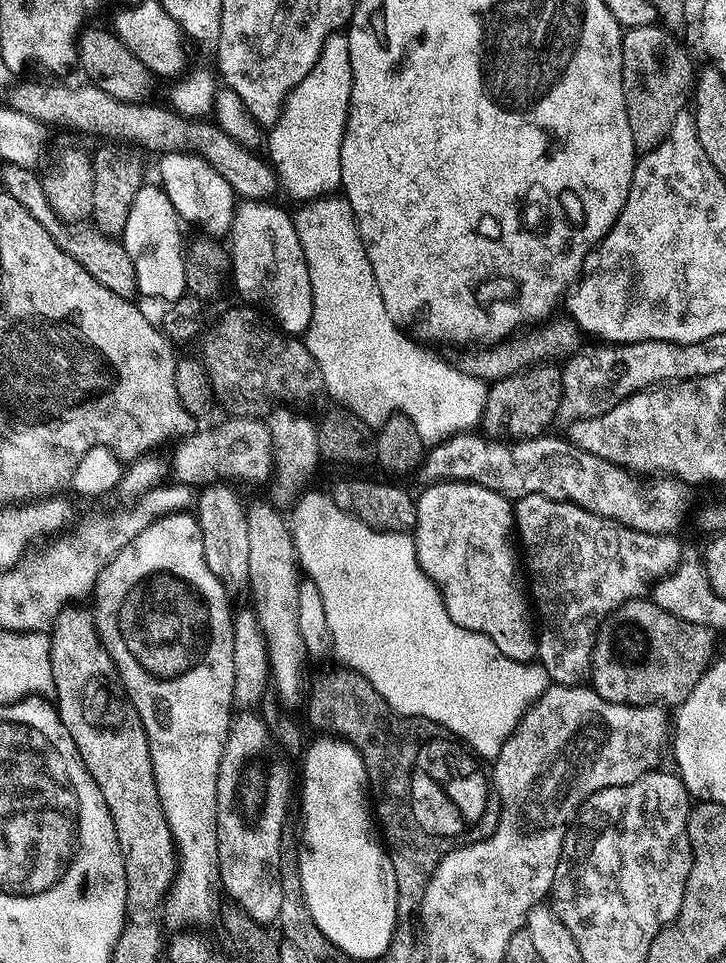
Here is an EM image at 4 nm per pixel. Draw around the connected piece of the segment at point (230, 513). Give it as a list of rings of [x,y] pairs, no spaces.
[[[212,484],[205,487],[196,500],[196,517],[202,534],[203,553],[206,566],[213,571],[229,595],[248,588],[250,572],[250,536],[247,529],[247,509],[237,494],[226,484]]]

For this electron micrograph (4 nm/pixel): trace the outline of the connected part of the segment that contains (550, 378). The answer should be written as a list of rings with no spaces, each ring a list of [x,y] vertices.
[[[543,364],[537,368],[526,370],[522,374],[514,374],[510,378],[495,381],[488,389],[488,397],[484,403],[484,413],[480,416],[479,427],[483,435],[496,441],[519,441],[543,437],[552,420],[557,419],[562,402],[562,371],[555,364]]]

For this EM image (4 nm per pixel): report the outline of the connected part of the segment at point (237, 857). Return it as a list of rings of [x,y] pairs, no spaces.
[[[244,710],[239,714],[233,715],[232,725],[228,728],[228,741],[222,750],[222,758],[218,766],[218,790],[216,791],[216,833],[218,834],[218,866],[220,867],[220,883],[223,891],[228,891],[227,899],[233,904],[237,904],[250,918],[254,918],[260,924],[269,926],[275,925],[280,918],[282,910],[282,882],[280,881],[280,842],[285,839],[284,819],[288,816],[288,791],[293,791],[294,780],[288,773],[288,768],[284,765],[285,757],[281,755],[275,744],[272,742],[270,730],[264,724],[264,719],[252,710]]]

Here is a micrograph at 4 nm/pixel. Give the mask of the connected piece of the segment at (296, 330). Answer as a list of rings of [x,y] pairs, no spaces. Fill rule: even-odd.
[[[245,199],[237,203],[233,214],[230,233],[230,280],[240,291],[241,301],[263,310],[280,331],[289,334],[303,334],[308,331],[314,302],[310,290],[310,270],[306,266],[306,254],[302,250],[302,242],[298,242],[298,230],[295,219],[285,218],[280,208],[267,199]]]

